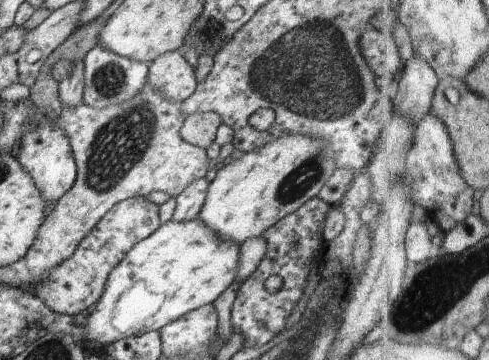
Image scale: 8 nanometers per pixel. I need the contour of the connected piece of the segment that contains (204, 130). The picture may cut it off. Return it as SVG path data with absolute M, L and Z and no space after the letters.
M215 111L193 113L188 115L181 127L181 137L191 145L205 150L215 141L217 129L223 119Z

